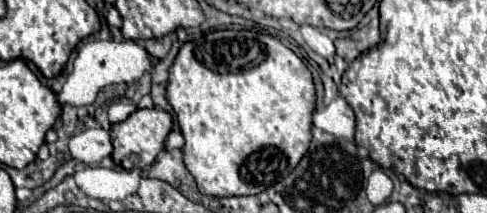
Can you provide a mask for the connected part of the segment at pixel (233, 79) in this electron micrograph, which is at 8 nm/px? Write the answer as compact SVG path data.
M214 30L200 40L186 42L170 68L166 98L176 112L186 140L182 148L184 164L194 176L198 190L208 196L260 194L296 168L312 140L310 128L316 102L312 74L290 48L270 34L258 34L254 30Z

